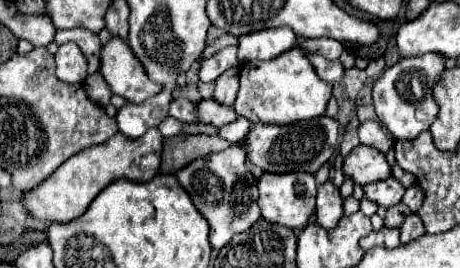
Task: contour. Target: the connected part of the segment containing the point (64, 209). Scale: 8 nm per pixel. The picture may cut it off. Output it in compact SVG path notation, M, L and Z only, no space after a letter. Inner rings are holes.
M150 128L144 136L130 140L124 134L116 132L104 144L86 148L76 156L68 158L40 188L26 194L24 208L38 220L46 222L70 222L86 212L90 202L104 190L112 180L128 178L134 182L148 182L160 172L162 162L162 134L158 128Z

